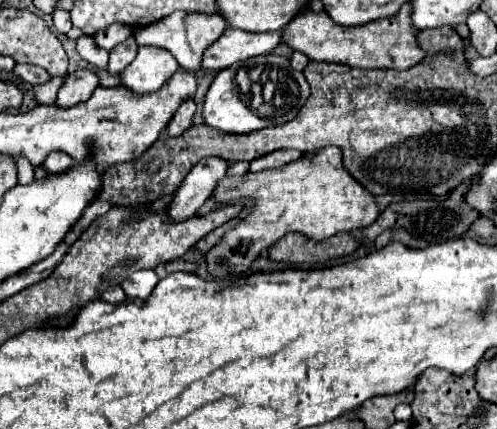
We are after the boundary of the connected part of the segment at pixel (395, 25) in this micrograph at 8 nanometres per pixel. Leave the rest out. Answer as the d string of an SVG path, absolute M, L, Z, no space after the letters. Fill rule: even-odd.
M405 3L401 7L401 11L389 19L379 19L379 21L371 21L367 25L357 25L357 27L343 27L333 23L333 19L325 13L325 11L311 11L311 9L303 9L285 29L283 29L283 45L287 45L293 51L301 51L305 53L311 61L329 61L329 63L341 63L341 65L349 65L351 69L377 69L377 67L393 67L393 69L409 69L413 65L417 65L425 53L419 49L417 39L415 39L415 29L411 25L411 3Z

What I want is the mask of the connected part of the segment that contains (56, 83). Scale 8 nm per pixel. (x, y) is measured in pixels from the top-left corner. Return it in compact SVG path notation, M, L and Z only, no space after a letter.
M51 77L49 81L45 81L45 85L35 85L33 93L35 93L39 103L49 105L57 99L57 91L61 85L63 85L63 77Z

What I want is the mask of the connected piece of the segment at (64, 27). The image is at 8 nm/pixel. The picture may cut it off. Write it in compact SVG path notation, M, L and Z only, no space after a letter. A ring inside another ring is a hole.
M55 9L51 17L53 17L53 23L55 23L55 29L57 29L59 33L69 33L69 29L73 27L73 23L71 23L71 17L69 17L69 13L67 13L67 11L61 11L61 9Z

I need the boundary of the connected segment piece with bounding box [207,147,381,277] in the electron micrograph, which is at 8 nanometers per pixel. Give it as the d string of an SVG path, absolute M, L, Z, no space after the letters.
M337 147L305 153L299 161L279 169L225 177L219 183L221 185L217 185L213 193L217 203L231 203L233 199L249 197L253 199L255 209L207 253L207 265L217 277L229 273L241 275L263 249L271 247L289 231L301 231L307 237L321 241L339 231L369 227L381 215L375 197L345 173L345 167L341 165L341 149Z

